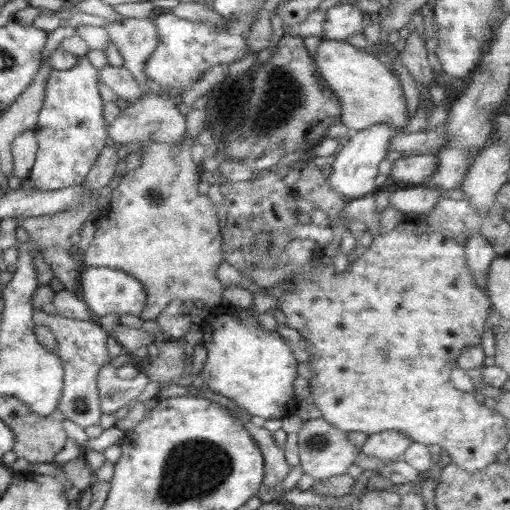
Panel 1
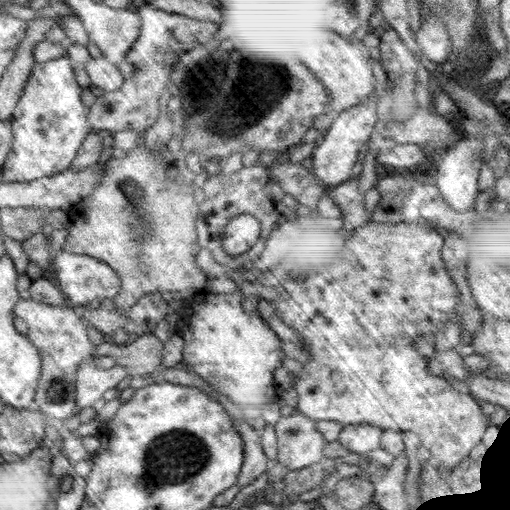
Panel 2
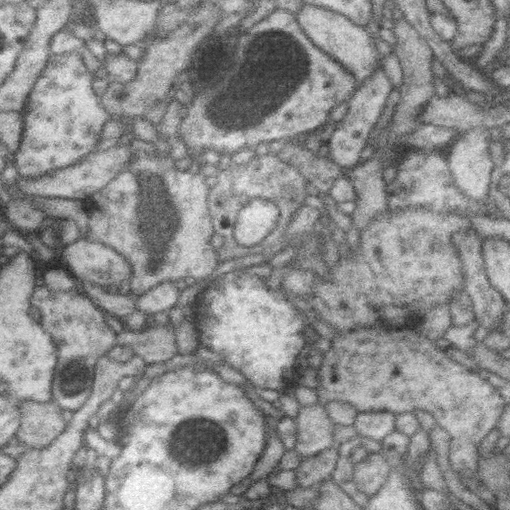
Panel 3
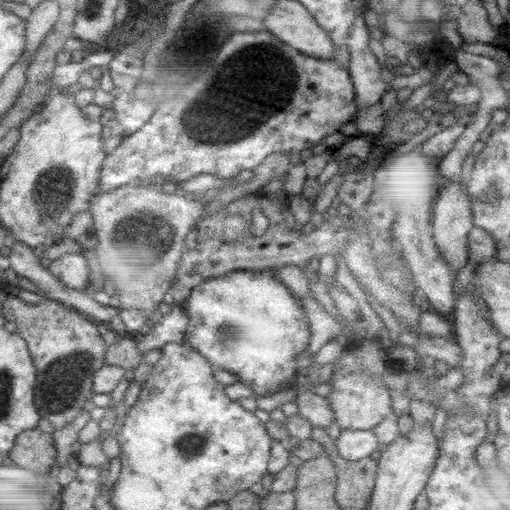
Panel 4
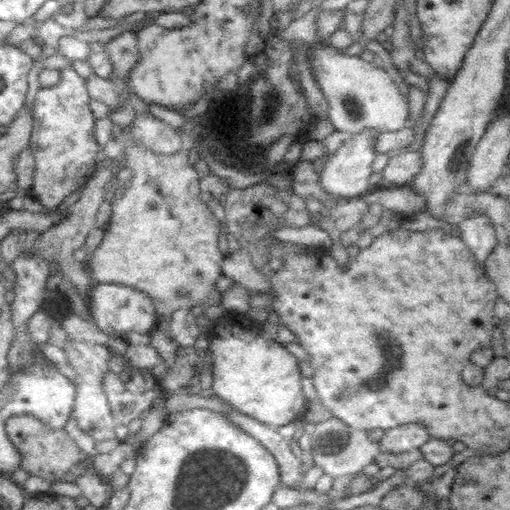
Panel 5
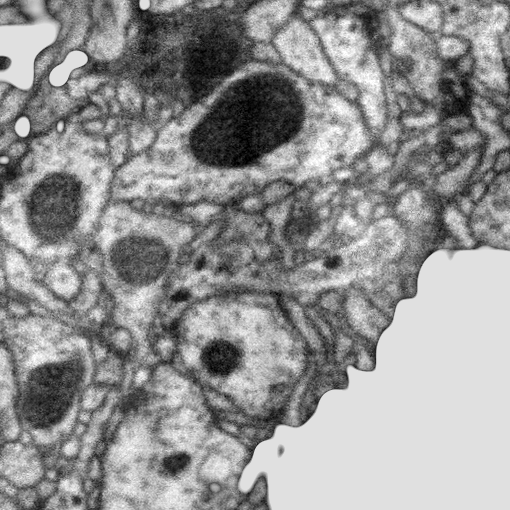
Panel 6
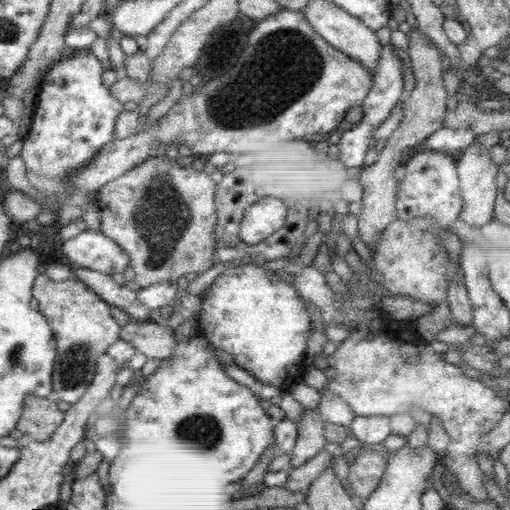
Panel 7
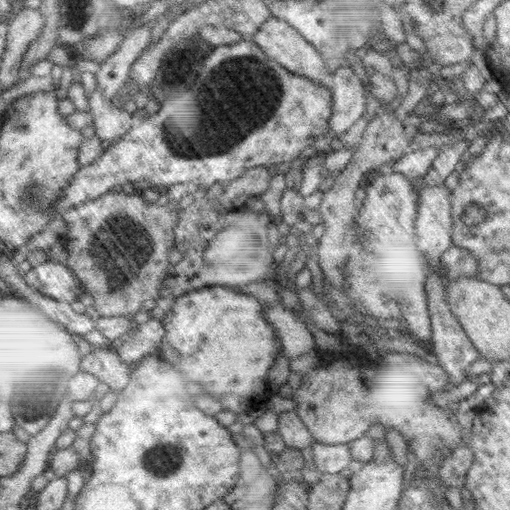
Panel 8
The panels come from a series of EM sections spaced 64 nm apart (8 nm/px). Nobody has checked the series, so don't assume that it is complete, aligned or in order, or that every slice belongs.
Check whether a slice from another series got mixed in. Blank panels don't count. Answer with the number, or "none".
none

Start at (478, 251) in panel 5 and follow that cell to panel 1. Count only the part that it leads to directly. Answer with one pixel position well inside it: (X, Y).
(480, 254)

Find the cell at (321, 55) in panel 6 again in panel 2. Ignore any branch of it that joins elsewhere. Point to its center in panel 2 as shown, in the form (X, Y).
(348, 77)

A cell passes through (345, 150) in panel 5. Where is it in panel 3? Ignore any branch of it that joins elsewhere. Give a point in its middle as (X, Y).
(365, 108)

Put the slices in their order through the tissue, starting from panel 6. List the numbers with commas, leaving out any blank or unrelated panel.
6, 4, 8, 7, 3, 2, 1, 5

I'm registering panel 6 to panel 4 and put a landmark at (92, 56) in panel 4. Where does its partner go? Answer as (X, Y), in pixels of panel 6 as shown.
(102, 72)

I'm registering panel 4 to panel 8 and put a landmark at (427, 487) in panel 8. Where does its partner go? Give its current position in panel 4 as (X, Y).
(455, 469)

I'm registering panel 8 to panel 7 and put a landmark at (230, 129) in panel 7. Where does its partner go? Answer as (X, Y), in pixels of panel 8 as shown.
(188, 158)

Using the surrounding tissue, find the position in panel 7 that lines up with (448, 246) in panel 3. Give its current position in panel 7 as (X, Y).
(453, 250)

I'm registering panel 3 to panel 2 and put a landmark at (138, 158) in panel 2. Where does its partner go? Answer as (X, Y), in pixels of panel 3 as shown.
(151, 146)

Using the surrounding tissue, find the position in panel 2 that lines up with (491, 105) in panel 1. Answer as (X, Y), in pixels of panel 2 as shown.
(468, 93)

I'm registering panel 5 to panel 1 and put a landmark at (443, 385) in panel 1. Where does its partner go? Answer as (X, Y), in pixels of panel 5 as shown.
(452, 379)

